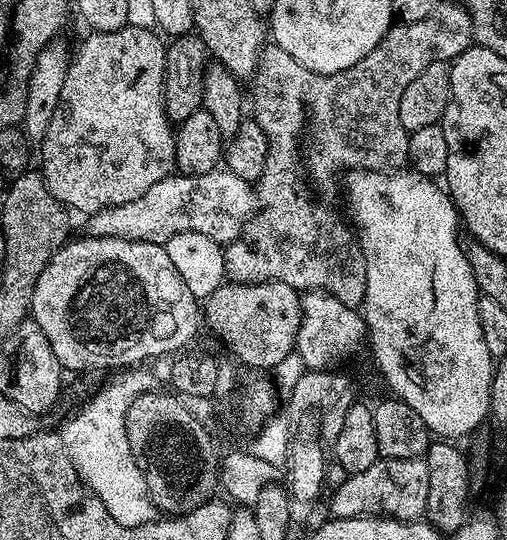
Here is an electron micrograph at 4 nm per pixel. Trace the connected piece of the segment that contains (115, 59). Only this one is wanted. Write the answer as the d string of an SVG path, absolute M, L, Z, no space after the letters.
M129 24L118 32L92 32L71 55L60 93L60 108L38 146L38 170L44 175L44 187L69 211L91 216L111 206L138 200L146 188L154 188L158 180L176 170L176 132L164 110L166 42L152 30Z

